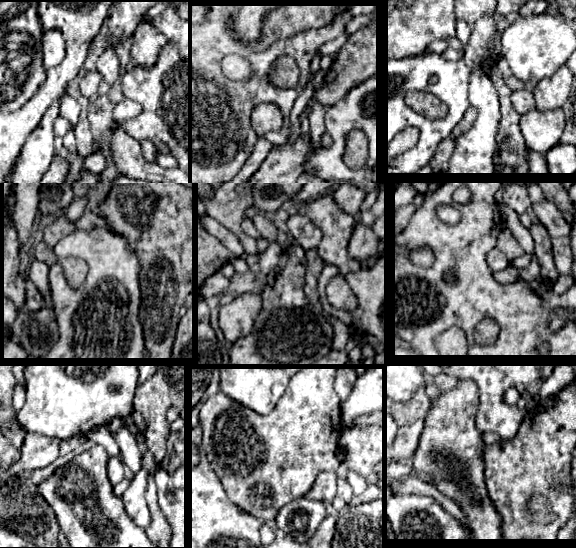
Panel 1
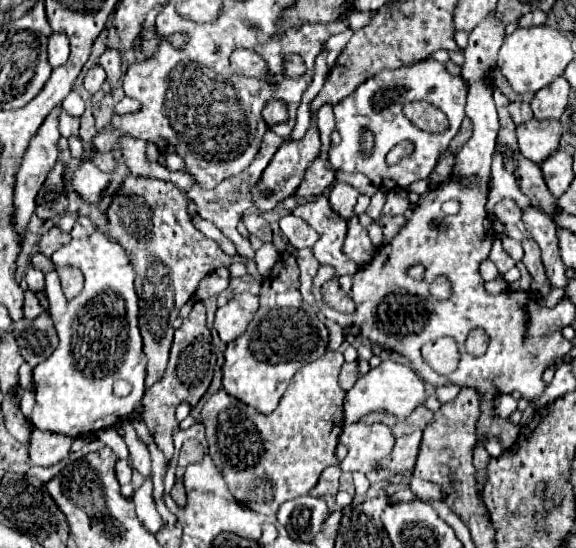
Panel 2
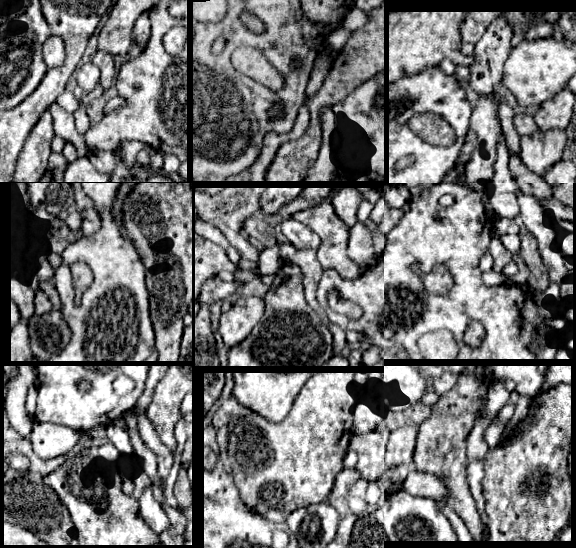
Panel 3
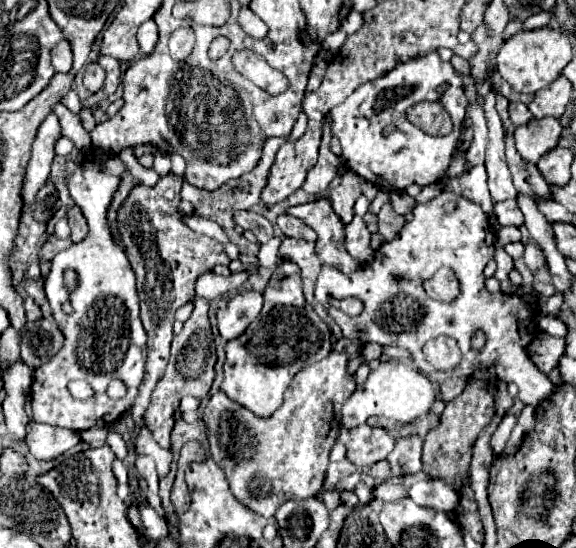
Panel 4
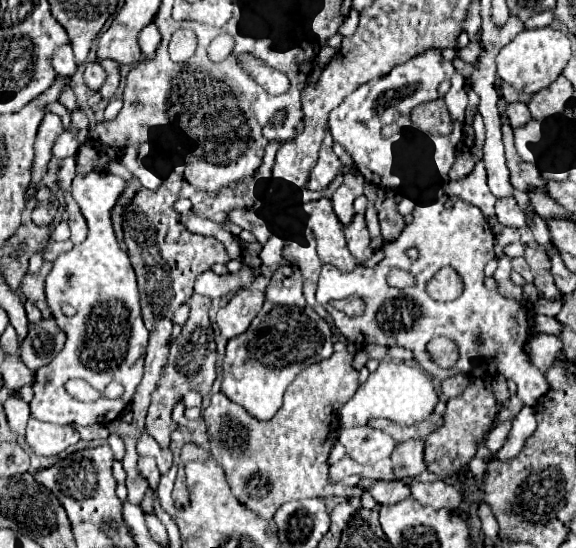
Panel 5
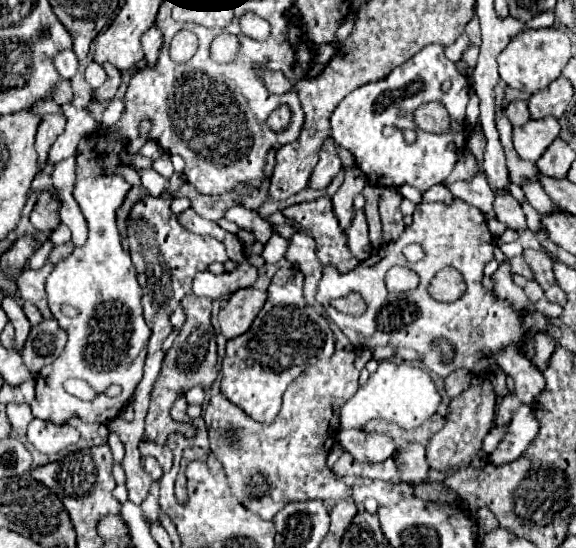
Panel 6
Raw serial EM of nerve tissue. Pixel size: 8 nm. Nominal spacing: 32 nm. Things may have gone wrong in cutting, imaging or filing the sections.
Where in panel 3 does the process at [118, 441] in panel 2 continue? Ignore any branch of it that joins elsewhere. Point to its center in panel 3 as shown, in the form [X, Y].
[119, 435]

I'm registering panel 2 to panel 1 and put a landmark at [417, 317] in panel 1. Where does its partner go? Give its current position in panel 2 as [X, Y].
[407, 328]

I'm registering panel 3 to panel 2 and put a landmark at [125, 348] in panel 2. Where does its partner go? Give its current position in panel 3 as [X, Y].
[135, 343]

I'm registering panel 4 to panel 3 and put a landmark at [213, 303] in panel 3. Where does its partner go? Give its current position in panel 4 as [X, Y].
[210, 298]

